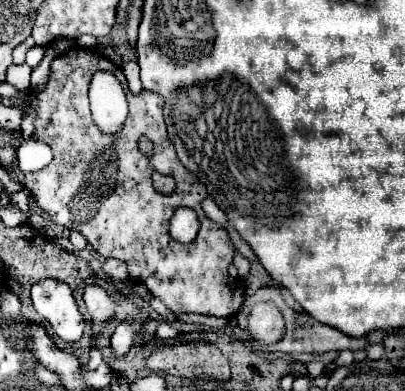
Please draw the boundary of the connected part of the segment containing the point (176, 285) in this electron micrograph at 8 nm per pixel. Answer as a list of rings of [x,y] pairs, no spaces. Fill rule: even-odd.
[[[80,46],[66,50],[64,54],[56,56],[52,62],[50,80],[46,90],[40,94],[40,102],[36,110],[38,118],[34,122],[34,134],[38,136],[38,140],[46,142],[54,150],[54,160],[38,172],[20,174],[20,182],[32,192],[38,208],[46,212],[54,224],[80,232],[88,240],[88,244],[104,258],[124,260],[128,264],[130,280],[142,282],[150,290],[150,294],[160,302],[164,302],[174,314],[196,312],[196,314],[212,314],[212,316],[234,316],[244,302],[242,280],[236,278],[234,282],[228,274],[228,266],[234,258],[234,244],[224,228],[216,226],[212,220],[204,216],[200,202],[208,196],[206,186],[202,186],[202,182],[180,164],[172,142],[168,142],[166,124],[162,118],[162,104],[164,104],[162,98],[148,90],[142,90],[138,96],[133,95],[126,86],[126,78],[122,70],[114,62],[104,58],[100,50],[88,50]],[[98,70],[112,72],[120,80],[122,88],[126,90],[129,113],[122,130],[116,134],[100,132],[100,128],[94,124],[90,116],[88,86],[92,76]],[[140,136],[150,136],[150,140],[156,144],[156,168],[160,170],[160,174],[168,174],[176,180],[176,190],[170,196],[164,196],[154,190],[150,160],[138,150]],[[178,206],[192,206],[192,210],[196,210],[200,220],[200,232],[190,244],[180,244],[168,234],[168,222]]]

